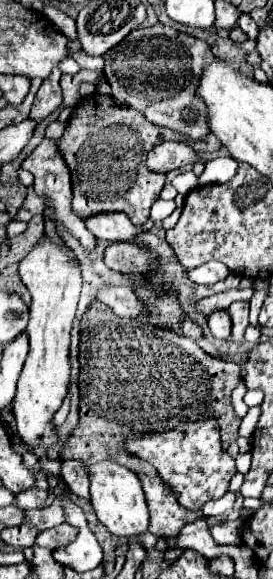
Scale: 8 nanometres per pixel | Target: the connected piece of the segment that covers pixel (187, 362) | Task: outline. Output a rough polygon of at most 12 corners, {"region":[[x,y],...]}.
{"region":[[92,301],[80,419],[60,449],[132,469],[150,533],[202,517],[124,439],[216,417],[236,441],[240,367]]}

